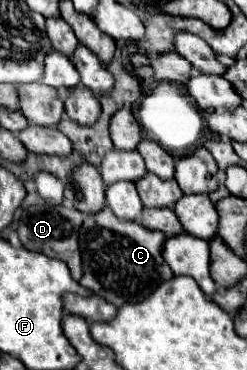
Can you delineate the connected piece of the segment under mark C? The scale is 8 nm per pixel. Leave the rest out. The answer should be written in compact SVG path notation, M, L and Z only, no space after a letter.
M110 208L90 214L84 218L80 230L80 252L84 262L84 276L80 284L94 290L94 294L102 296L116 308L142 302L152 294L152 288L158 288L162 282L174 278L170 266L162 258L164 242L166 234L146 230L136 222L122 222L110 212Z

